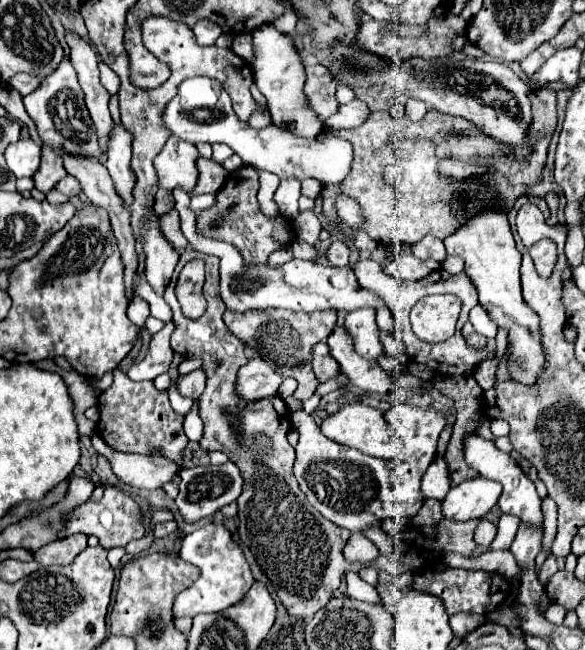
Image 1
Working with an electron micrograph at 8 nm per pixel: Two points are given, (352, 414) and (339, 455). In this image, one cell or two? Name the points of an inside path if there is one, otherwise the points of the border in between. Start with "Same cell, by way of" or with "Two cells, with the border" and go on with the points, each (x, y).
Two cells, with the border (320, 425), (321, 431), (326, 438), (339, 442), (348, 448), (359, 450), (362, 454), (390, 460)

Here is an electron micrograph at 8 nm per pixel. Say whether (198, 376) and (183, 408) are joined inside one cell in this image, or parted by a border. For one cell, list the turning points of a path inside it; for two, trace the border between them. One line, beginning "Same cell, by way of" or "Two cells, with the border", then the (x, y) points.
Two cells, with the border (174, 382), (177, 391), (179, 392), (179, 395), (191, 398), (192, 400), (196, 401)

